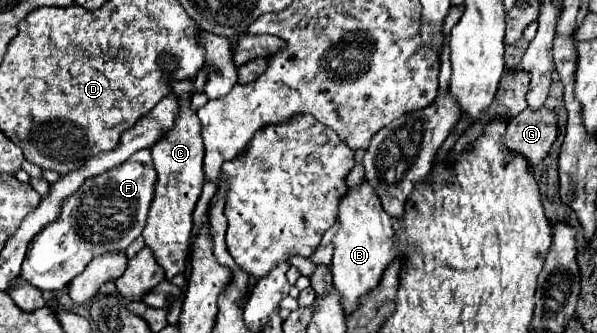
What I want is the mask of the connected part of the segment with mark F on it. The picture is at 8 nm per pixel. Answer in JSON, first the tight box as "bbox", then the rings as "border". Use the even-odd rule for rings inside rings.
{"bbox":[18,149,156,291],"border":[[[140,149],[122,165],[86,179],[76,193],[64,199],[58,219],[32,239],[18,279],[40,291],[58,291],[80,275],[94,257],[124,253],[146,227],[148,211],[154,201],[154,185],[156,169],[150,149]]]}

